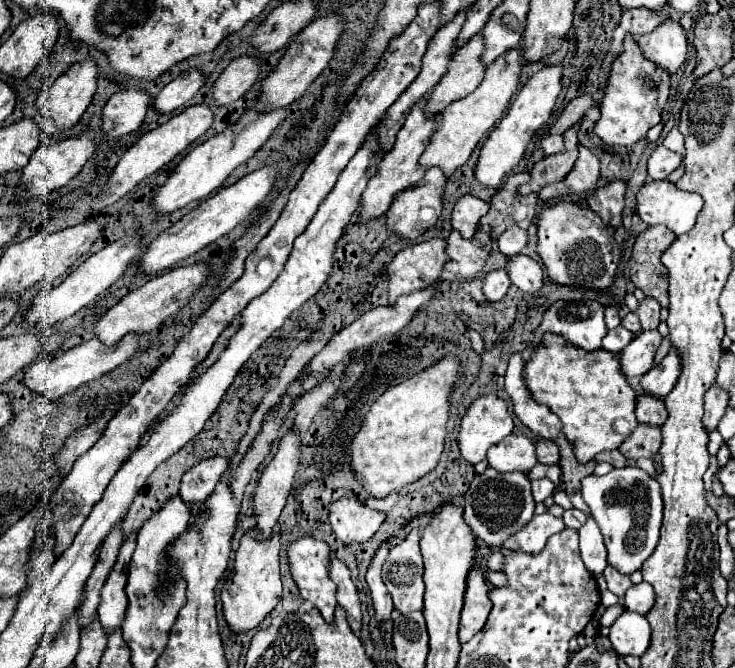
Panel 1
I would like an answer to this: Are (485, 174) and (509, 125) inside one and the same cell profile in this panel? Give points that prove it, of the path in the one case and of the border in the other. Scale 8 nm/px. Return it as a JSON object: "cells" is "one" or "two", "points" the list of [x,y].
{"cells":"one","points":[[503,152]]}

